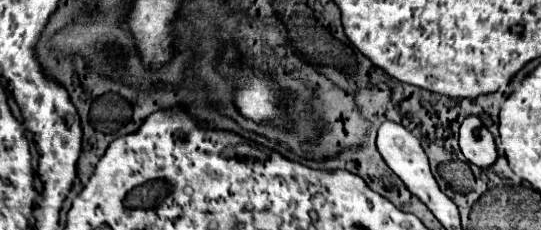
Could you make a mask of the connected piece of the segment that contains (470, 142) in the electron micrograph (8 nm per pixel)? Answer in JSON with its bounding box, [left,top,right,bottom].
[459,117,496,167]

